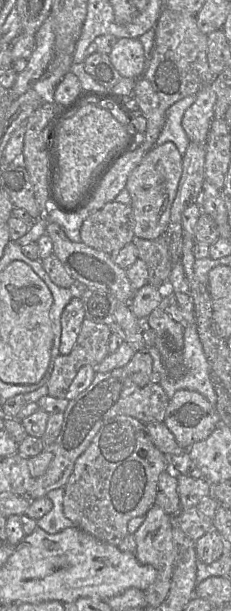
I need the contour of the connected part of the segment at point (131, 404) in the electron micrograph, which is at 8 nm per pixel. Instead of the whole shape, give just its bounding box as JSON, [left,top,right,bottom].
[27,368,169,500]

